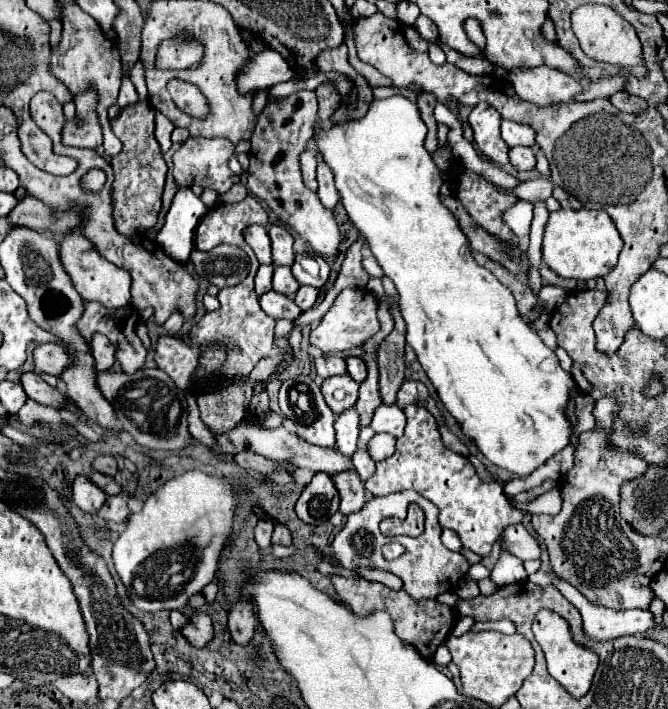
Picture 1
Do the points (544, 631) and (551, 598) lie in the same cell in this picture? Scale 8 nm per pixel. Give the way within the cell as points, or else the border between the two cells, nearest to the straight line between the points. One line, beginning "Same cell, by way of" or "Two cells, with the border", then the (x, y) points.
Two cells, with the border (534, 640), (532, 624), (536, 614), (544, 608), (555, 611), (555, 613), (558, 613), (567, 621), (573, 639)

